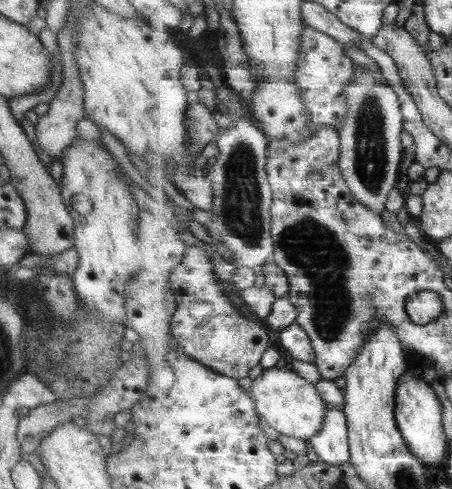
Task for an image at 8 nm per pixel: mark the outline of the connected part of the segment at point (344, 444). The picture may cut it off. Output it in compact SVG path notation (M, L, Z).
M329 409L321 430L309 441L319 460L331 466L343 466L352 460L348 419L344 410Z

